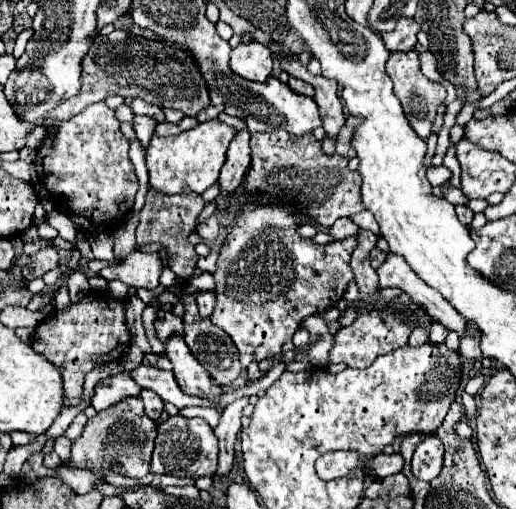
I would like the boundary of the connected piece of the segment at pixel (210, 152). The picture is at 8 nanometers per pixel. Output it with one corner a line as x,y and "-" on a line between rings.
209,120
205,124
197,124
195,128
181,132
177,136
153,136
147,148
147,170
149,184
165,194
203,194
207,188
217,184
219,172
225,164
225,154
235,138
235,128
223,124
221,120

